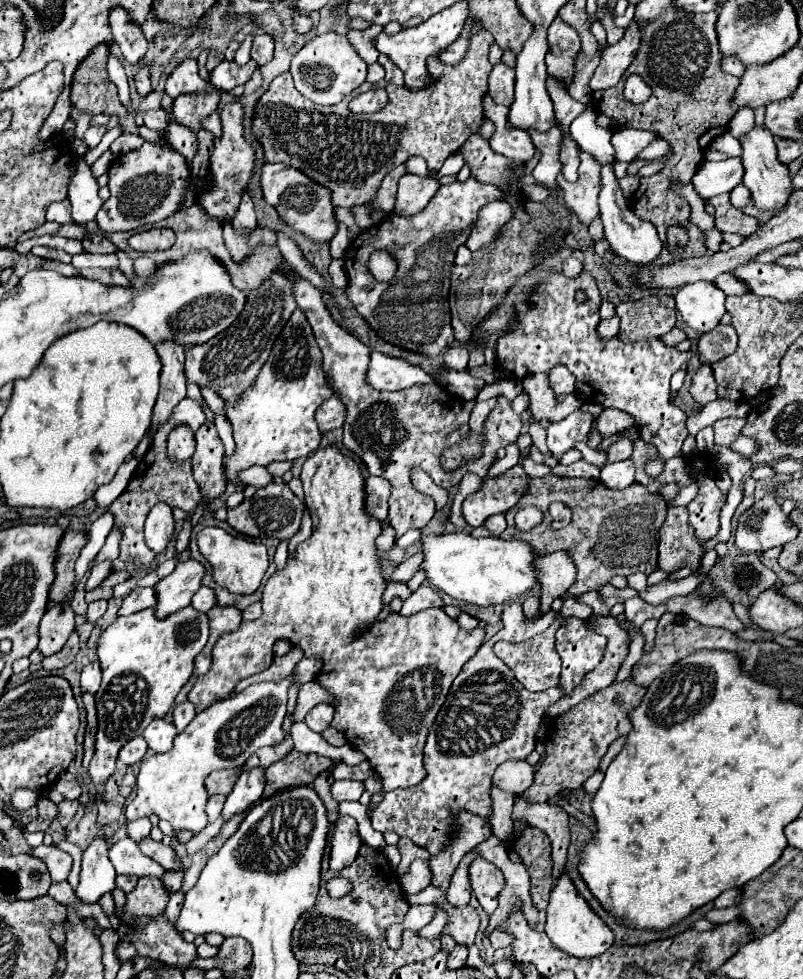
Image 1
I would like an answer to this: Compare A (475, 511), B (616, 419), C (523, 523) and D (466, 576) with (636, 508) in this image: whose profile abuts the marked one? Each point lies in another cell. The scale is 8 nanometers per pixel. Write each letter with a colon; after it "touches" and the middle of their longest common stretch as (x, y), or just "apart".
A: touches (520, 498)
B: apart
C: touches (534, 527)
D: touches (523, 542)

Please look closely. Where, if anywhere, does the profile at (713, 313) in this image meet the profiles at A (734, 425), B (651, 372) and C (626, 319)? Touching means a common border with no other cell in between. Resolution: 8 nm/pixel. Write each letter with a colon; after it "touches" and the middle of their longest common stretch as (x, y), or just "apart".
A: apart
B: apart
C: touches (675, 304)

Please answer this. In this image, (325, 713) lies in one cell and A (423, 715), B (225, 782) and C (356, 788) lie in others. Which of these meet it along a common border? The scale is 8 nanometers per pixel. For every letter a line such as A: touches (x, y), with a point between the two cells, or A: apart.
A: touches (332, 716)
B: apart
C: apart

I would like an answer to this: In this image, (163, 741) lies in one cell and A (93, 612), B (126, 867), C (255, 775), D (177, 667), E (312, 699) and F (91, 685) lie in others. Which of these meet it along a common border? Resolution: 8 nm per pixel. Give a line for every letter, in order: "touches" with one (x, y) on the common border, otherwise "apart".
A: apart
B: apart
C: apart
D: touches (149, 723)
E: apart
F: apart

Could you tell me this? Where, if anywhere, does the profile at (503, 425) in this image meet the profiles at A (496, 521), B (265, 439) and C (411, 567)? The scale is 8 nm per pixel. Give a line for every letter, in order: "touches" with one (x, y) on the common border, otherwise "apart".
A: apart
B: touches (319, 348)
C: apart

